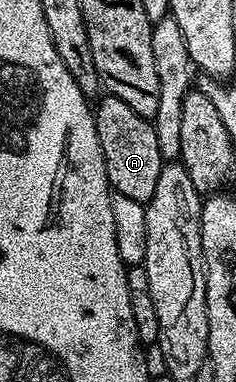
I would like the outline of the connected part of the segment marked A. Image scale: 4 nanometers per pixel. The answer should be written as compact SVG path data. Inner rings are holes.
M105 94L100 101L101 103L95 104L94 107L96 136L102 145L102 157L106 165L109 188L117 195L130 197L132 200L146 205L150 201L150 197L154 197L154 189L158 185L158 173L163 169L166 162L158 149L156 128L149 120L143 119L138 113L134 113L134 109L130 109L130 105L126 105L126 101L122 101L118 97Z

